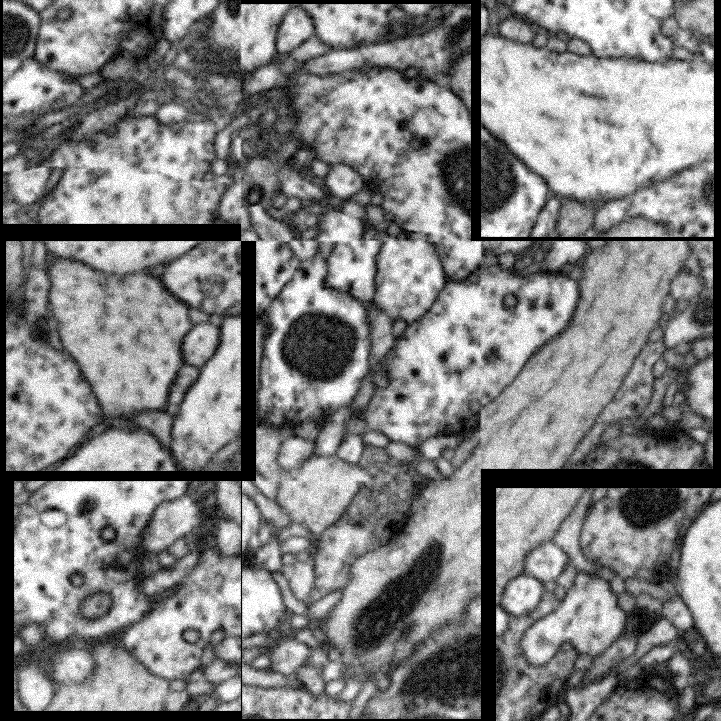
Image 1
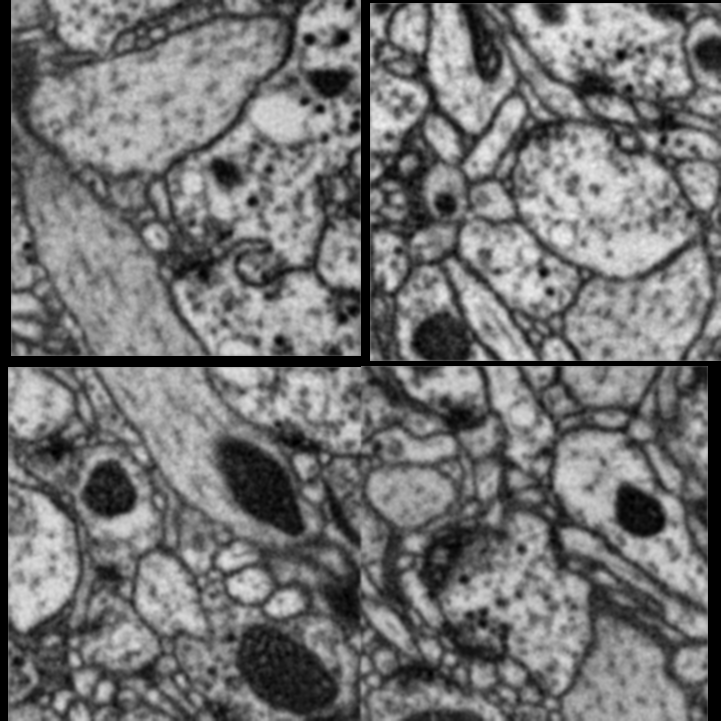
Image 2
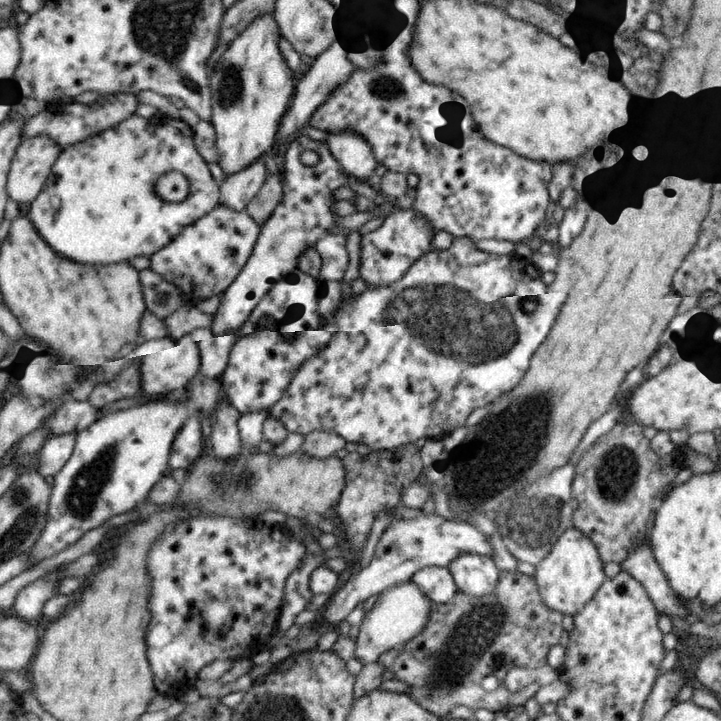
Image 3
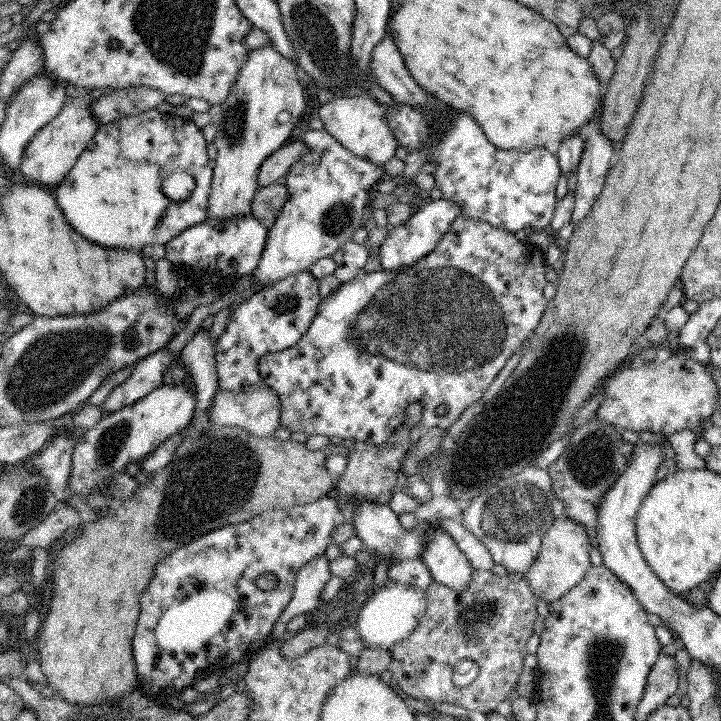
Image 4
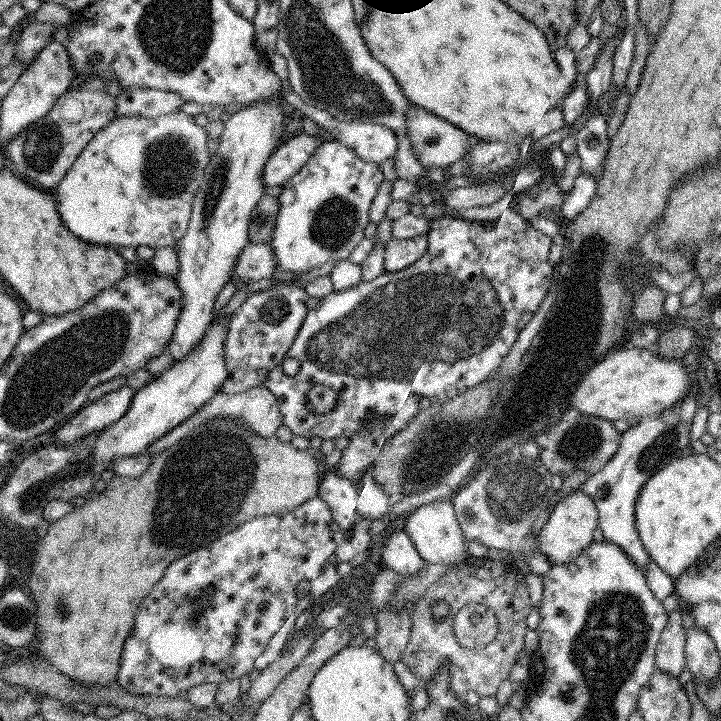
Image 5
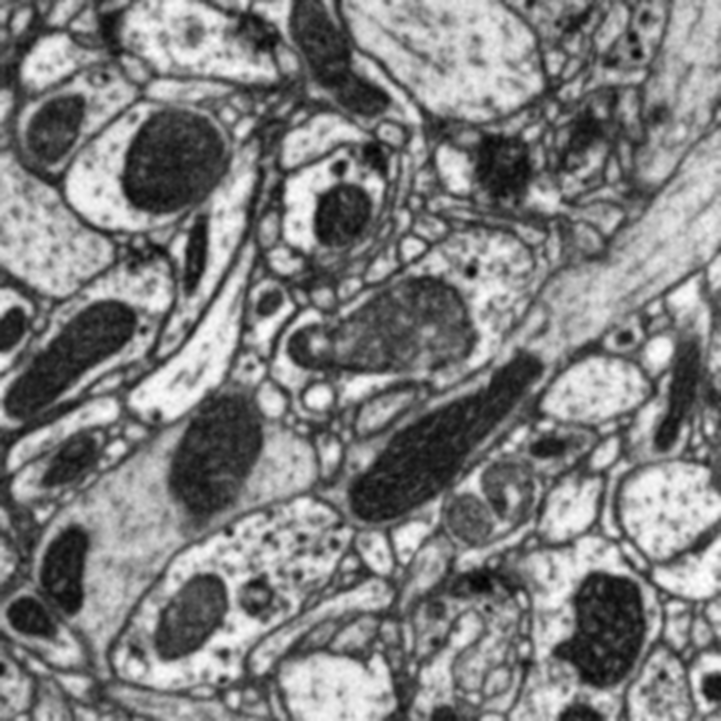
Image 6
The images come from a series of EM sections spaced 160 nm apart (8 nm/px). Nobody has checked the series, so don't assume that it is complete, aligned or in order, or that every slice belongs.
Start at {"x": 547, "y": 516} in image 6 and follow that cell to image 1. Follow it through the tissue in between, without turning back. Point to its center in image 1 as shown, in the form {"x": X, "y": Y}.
{"x": 588, "y": 618}

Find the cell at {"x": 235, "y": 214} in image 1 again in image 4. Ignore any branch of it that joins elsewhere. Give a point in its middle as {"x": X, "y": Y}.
{"x": 278, "y": 165}

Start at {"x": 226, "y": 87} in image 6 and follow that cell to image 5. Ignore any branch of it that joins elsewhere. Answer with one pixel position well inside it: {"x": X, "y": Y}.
{"x": 134, "y": 102}

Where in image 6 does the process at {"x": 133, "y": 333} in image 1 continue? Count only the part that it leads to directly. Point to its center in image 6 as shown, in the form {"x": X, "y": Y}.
{"x": 33, "y": 234}

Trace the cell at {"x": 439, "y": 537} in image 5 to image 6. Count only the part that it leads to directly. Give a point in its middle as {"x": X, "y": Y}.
{"x": 412, "y": 541}

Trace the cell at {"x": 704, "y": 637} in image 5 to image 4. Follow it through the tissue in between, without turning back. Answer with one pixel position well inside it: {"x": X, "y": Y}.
{"x": 702, "y": 692}

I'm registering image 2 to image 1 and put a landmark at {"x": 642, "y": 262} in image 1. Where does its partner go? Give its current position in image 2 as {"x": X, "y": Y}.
{"x": 91, "y": 268}

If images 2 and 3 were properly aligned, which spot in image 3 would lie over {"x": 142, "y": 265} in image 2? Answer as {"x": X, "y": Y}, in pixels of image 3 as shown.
{"x": 578, "y": 271}

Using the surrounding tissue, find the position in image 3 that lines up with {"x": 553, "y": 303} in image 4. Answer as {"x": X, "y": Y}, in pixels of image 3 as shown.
{"x": 563, "y": 302}

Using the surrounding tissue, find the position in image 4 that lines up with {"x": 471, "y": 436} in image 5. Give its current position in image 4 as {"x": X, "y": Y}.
{"x": 465, "y": 447}

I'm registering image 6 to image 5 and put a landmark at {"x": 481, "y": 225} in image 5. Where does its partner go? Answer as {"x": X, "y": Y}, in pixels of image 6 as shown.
{"x": 484, "y": 223}

